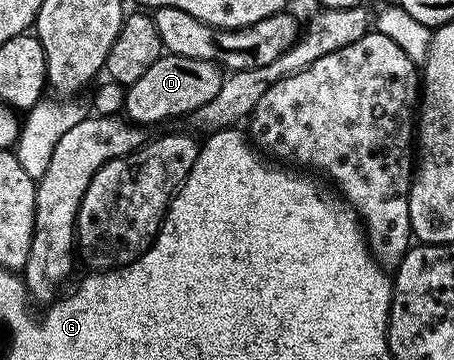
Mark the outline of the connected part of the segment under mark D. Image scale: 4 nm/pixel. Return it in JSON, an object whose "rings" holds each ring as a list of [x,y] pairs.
{"rings":[[[163,55],[136,79],[124,93],[124,117],[125,120],[143,127],[158,125],[161,121],[170,121],[173,117],[185,118],[195,113],[204,103],[209,103],[222,86],[224,73],[219,66],[212,61],[204,59],[188,59],[187,57],[175,57]]]}

